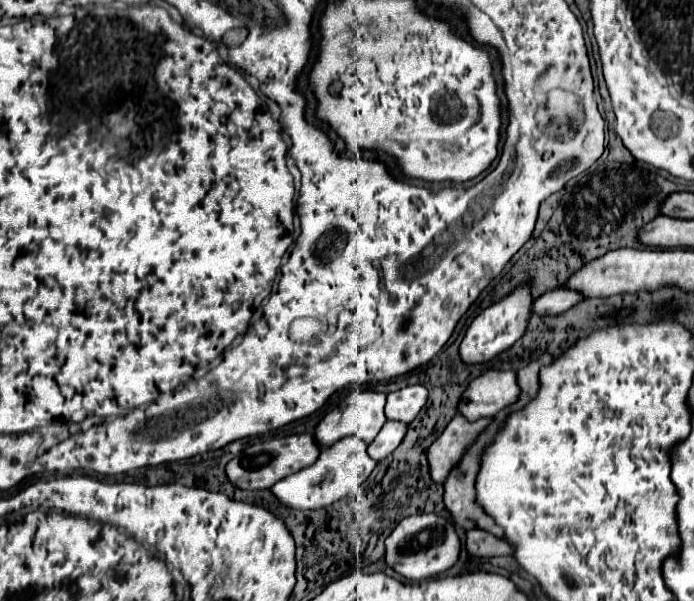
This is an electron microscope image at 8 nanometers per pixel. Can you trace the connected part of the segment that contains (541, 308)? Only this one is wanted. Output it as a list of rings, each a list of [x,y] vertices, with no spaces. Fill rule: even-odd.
[[[559,287],[559,289],[547,291],[541,297],[537,297],[533,301],[533,313],[537,313],[537,315],[559,315],[559,313],[565,313],[567,309],[571,309],[573,305],[581,303],[583,299],[585,299],[583,293],[569,289],[569,287]]]

